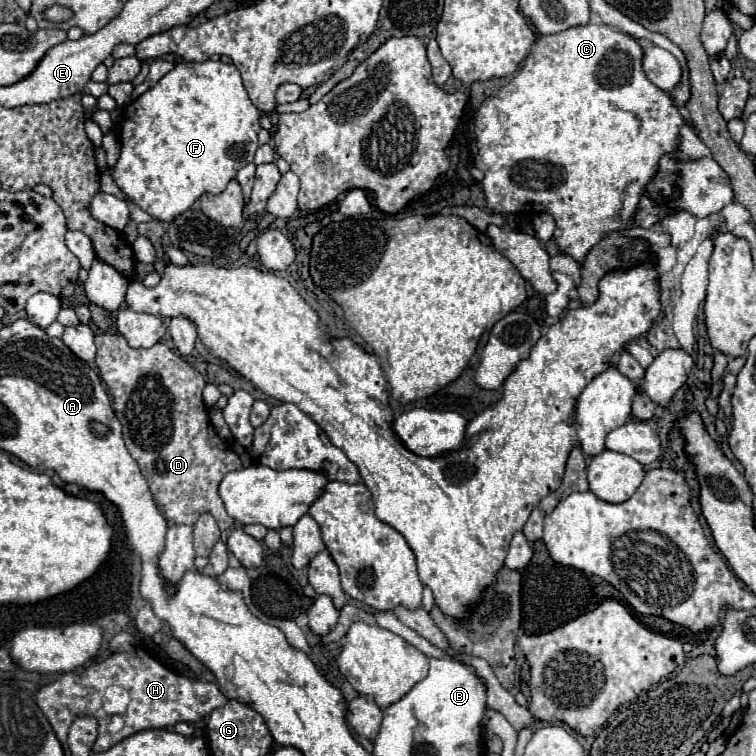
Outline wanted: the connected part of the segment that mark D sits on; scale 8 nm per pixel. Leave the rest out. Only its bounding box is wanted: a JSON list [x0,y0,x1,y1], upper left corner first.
[96,332,242,530]

